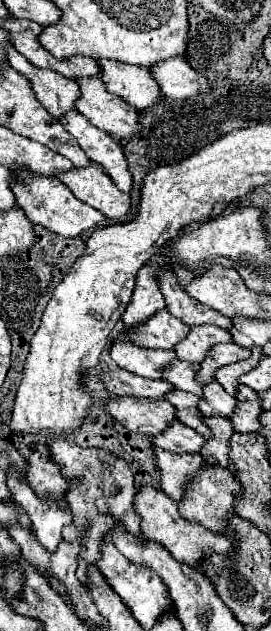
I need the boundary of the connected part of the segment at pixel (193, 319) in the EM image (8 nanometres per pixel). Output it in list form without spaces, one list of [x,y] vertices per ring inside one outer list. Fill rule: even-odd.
[[[165,268],[159,276],[161,282],[161,292],[165,296],[167,302],[167,310],[177,316],[183,324],[187,326],[199,326],[199,324],[211,324],[211,326],[219,326],[223,330],[231,328],[231,320],[221,316],[219,312],[199,304],[195,298],[187,296],[187,292],[177,284],[177,278],[173,274],[173,270]]]

